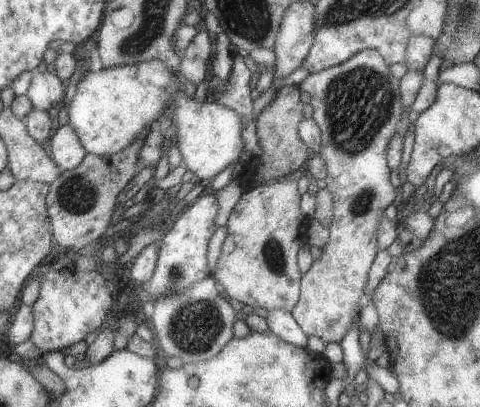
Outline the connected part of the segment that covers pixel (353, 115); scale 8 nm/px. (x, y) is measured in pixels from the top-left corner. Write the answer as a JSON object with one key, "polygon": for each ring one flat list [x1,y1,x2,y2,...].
{"polygon":[[374,50,358,51,347,61,306,75,297,89,310,95,312,107,311,119,320,129,319,158,324,163,326,177,325,189,332,197,332,219,328,223,328,242,321,248,322,253,299,280,299,297,290,311,294,321,302,332,316,336,324,344,340,342,346,335,346,329,352,325,356,311,361,308,362,291,366,275,374,257,377,255,376,233,384,210,396,197,389,181,389,169,386,163,386,149,390,139,396,134,403,107,398,97,399,81,389,71,389,65]]}

